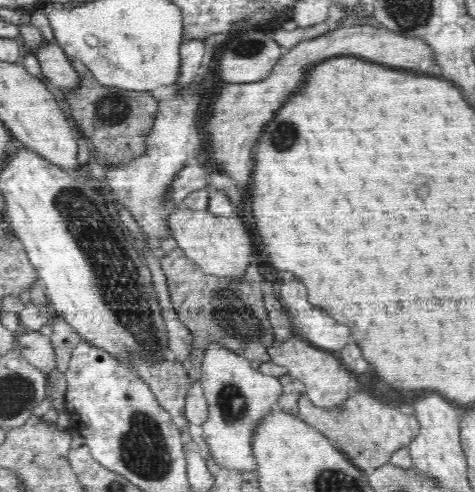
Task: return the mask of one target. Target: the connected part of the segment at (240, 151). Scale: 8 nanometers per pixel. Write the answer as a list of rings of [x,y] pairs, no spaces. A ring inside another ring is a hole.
[[[373,23],[339,26],[338,29],[329,31],[329,34],[323,34],[319,38],[299,42],[295,48],[285,52],[287,54],[281,56],[265,80],[243,84],[228,83],[223,87],[213,100],[211,114],[203,127],[203,134],[206,137],[204,158],[224,165],[226,175],[235,182],[235,186],[242,194],[245,194],[247,187],[251,185],[251,171],[254,169],[251,150],[257,144],[257,138],[261,136],[265,124],[273,118],[273,114],[287,102],[291,94],[297,92],[299,84],[305,80],[305,72],[313,64],[333,56],[357,56],[377,64],[407,68],[413,72],[441,78],[441,67],[435,64],[433,51],[425,41],[405,37]]]

